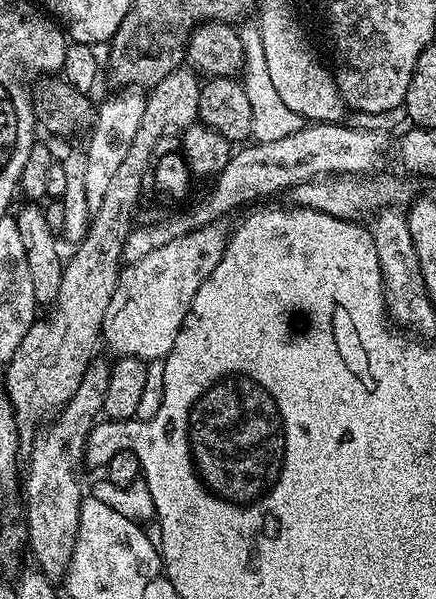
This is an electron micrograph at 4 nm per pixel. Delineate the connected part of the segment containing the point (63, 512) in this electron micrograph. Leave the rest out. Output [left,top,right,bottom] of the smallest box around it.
[23,359,110,583]

